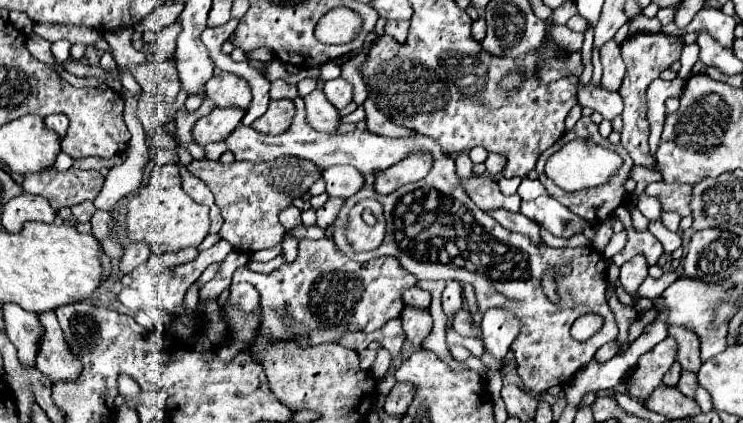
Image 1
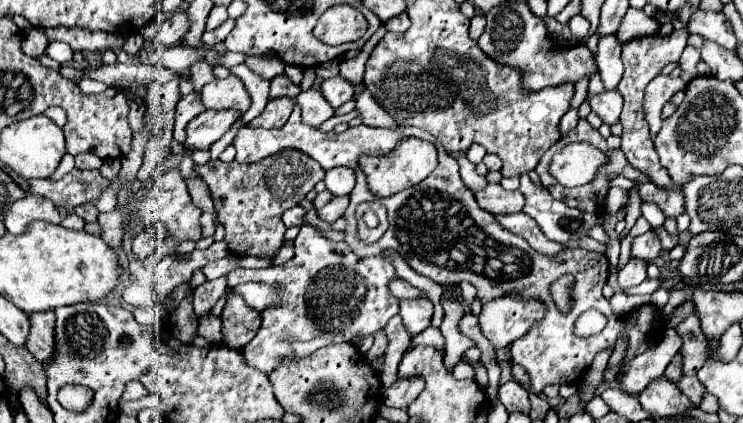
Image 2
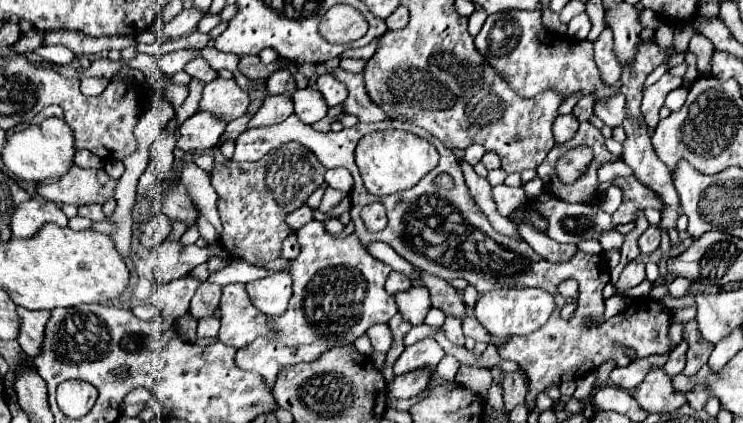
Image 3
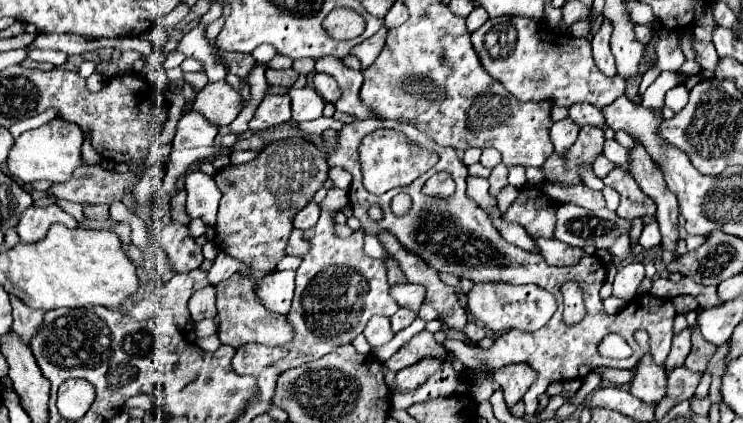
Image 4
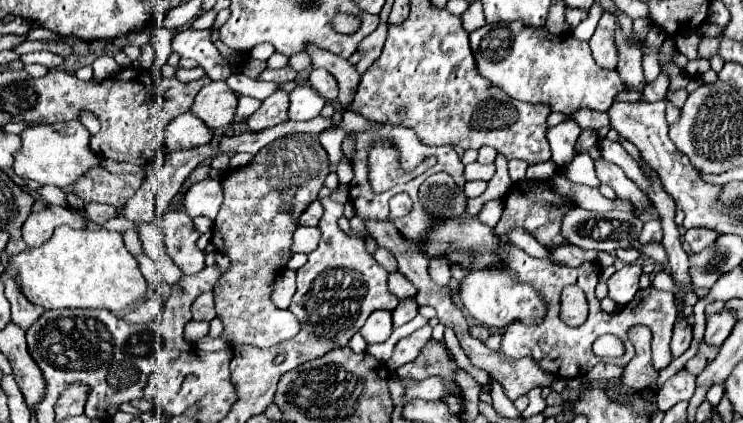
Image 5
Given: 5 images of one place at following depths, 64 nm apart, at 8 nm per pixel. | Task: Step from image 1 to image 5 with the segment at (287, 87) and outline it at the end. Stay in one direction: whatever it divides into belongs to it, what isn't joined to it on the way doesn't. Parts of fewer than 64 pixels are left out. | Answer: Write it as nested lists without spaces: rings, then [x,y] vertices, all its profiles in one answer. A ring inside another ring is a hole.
[[[290,66],[280,68],[280,70],[266,68],[266,70],[260,74],[260,80],[268,80],[268,82],[276,82],[276,84],[284,84],[284,82],[292,82],[292,80],[296,80],[296,72],[294,72]]]

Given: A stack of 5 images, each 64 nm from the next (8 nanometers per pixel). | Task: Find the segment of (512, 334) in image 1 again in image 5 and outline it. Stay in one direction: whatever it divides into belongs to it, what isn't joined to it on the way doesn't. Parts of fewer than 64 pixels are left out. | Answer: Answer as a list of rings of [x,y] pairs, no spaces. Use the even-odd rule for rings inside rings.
[[[500,268],[468,272],[460,284],[460,302],[470,312],[470,316],[488,328],[506,328],[512,322],[540,324],[548,312],[548,302],[540,292],[516,282],[512,276],[500,272]]]

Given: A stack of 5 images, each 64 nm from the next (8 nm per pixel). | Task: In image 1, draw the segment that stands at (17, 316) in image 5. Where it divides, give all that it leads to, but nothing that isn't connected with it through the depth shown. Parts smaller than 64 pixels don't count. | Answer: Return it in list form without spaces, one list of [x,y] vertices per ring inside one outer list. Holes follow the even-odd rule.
[[[44,312],[40,314],[40,322],[44,324],[46,334],[38,350],[38,370],[52,382],[76,382],[82,372],[82,364],[68,348],[68,342],[60,332],[56,314]]]

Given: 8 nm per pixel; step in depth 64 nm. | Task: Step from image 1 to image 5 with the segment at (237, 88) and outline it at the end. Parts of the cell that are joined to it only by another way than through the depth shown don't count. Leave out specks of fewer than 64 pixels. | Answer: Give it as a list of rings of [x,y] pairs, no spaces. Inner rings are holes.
[[[212,82],[204,86],[192,104],[192,112],[208,124],[208,128],[228,128],[234,122],[238,98],[226,82]]]

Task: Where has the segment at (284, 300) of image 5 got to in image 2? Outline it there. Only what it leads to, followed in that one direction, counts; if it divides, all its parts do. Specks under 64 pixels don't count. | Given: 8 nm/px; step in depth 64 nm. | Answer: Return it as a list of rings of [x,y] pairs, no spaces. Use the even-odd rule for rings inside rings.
[[[247,282],[234,287],[234,291],[246,300],[246,304],[252,310],[258,310],[258,312],[262,312],[266,306],[278,304],[280,301],[279,289],[264,283]]]

